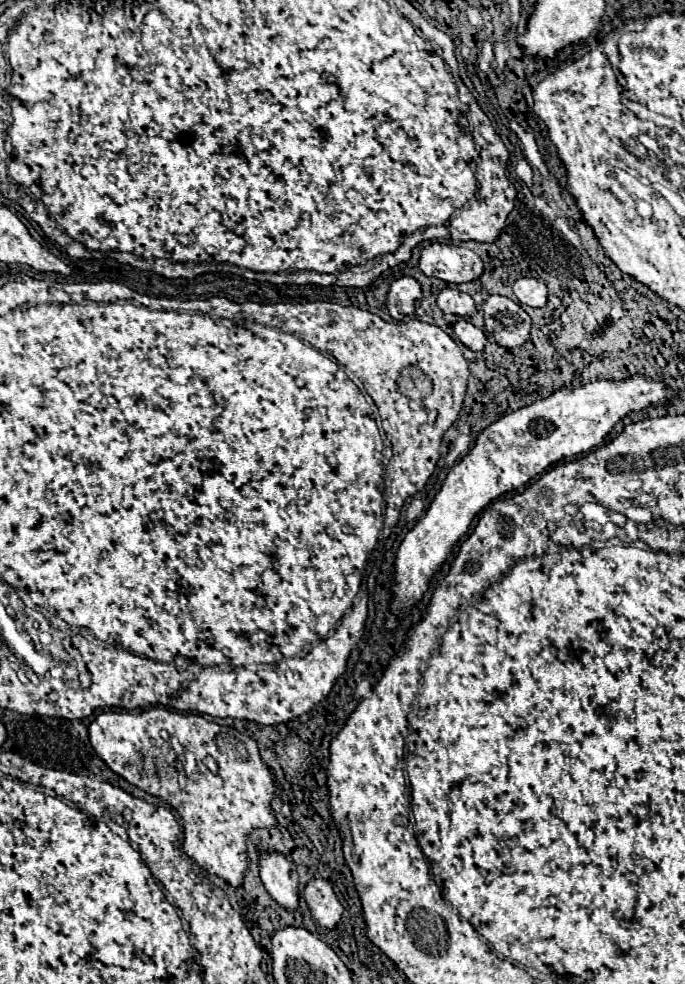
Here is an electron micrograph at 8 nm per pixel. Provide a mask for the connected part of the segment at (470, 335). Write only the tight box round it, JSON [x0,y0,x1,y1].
[453,320,487,350]

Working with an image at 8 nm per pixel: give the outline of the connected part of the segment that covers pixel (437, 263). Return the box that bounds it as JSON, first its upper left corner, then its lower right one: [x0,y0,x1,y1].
[419,242,483,284]

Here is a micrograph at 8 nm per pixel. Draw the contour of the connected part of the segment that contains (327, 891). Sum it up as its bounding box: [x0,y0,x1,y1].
[303,876,343,928]

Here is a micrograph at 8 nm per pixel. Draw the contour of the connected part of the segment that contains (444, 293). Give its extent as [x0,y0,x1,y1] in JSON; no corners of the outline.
[437,288,477,316]

